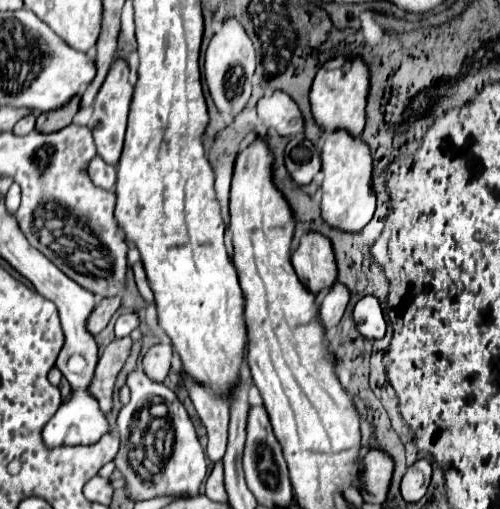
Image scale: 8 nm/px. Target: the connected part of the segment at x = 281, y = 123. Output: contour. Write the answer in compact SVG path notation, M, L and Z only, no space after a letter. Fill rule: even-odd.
M275 92L271 98L261 98L257 112L263 126L275 130L279 136L301 134L305 130L305 118L299 106L283 92Z

